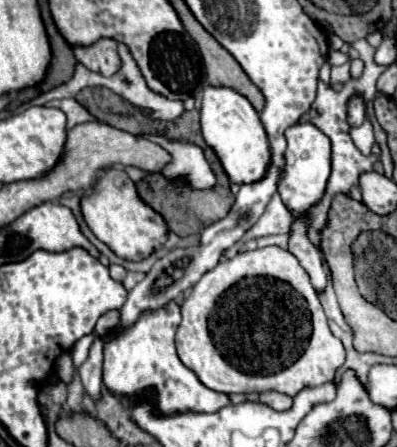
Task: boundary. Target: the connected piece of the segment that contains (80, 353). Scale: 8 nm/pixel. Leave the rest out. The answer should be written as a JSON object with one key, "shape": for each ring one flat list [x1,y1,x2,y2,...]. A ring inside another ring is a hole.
{"shape":[[91,333,91,335,81,337,81,339,69,349,69,355,71,355,75,367,81,367,81,363,87,359,87,355,89,355,89,347,91,347,93,341,95,341,95,335]]}

